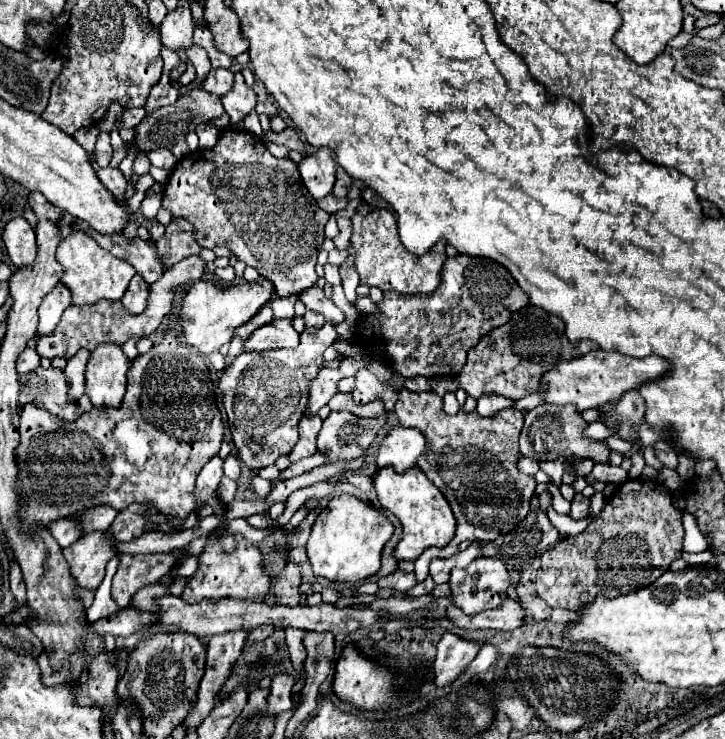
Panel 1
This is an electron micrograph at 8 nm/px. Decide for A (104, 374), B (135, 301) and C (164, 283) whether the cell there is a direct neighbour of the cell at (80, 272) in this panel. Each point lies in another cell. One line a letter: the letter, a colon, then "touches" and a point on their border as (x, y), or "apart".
A: apart
B: touches (127, 286)
C: touches (95, 303)

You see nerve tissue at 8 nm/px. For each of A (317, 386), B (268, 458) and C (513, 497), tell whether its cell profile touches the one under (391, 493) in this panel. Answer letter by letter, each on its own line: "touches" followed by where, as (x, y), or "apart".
A: apart
B: apart
C: touches (447, 503)

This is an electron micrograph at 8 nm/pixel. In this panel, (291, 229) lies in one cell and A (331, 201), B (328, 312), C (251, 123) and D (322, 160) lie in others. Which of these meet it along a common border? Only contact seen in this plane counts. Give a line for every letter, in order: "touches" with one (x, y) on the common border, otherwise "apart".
A: touches (322, 209)
B: touches (306, 289)
C: touches (251, 133)
D: touches (305, 185)

